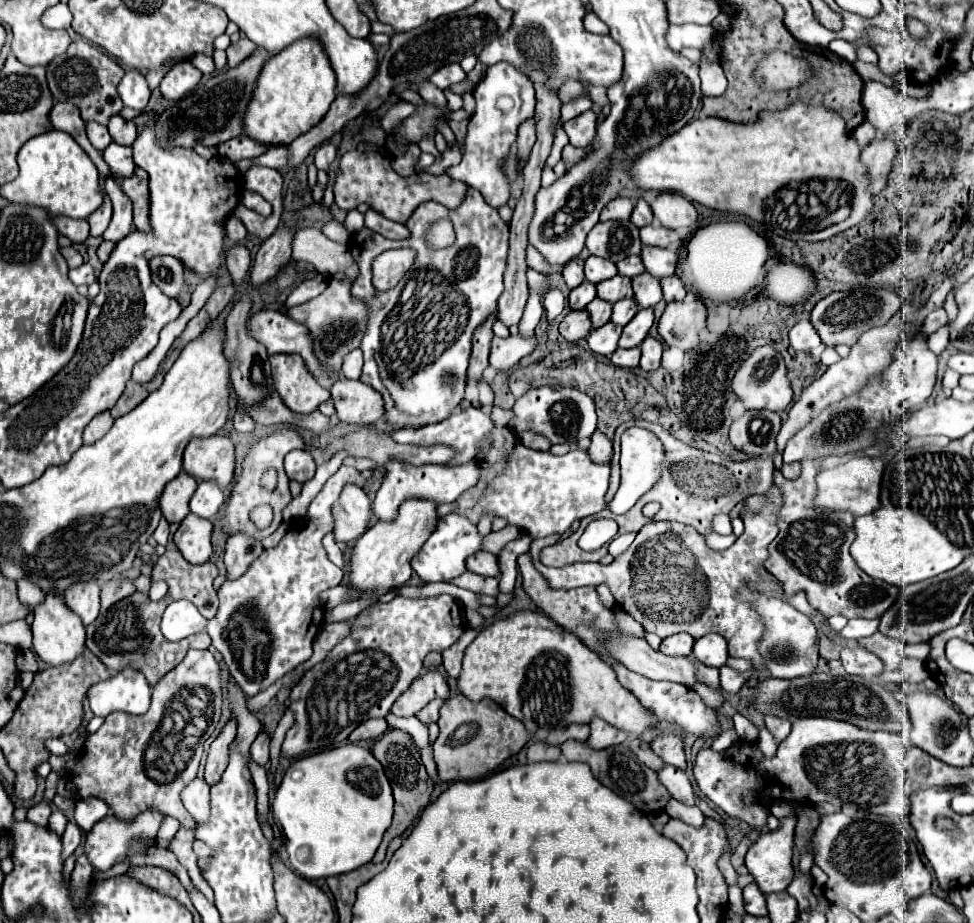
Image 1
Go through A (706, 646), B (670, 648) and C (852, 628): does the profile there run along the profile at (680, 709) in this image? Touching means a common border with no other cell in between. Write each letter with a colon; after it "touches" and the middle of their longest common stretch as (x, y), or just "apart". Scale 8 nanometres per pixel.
A: apart
B: apart
C: apart

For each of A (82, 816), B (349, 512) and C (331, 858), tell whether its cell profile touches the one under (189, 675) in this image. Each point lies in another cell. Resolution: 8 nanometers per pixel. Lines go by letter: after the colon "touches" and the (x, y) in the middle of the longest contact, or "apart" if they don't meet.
A: touches (98, 797)
B: apart
C: apart

